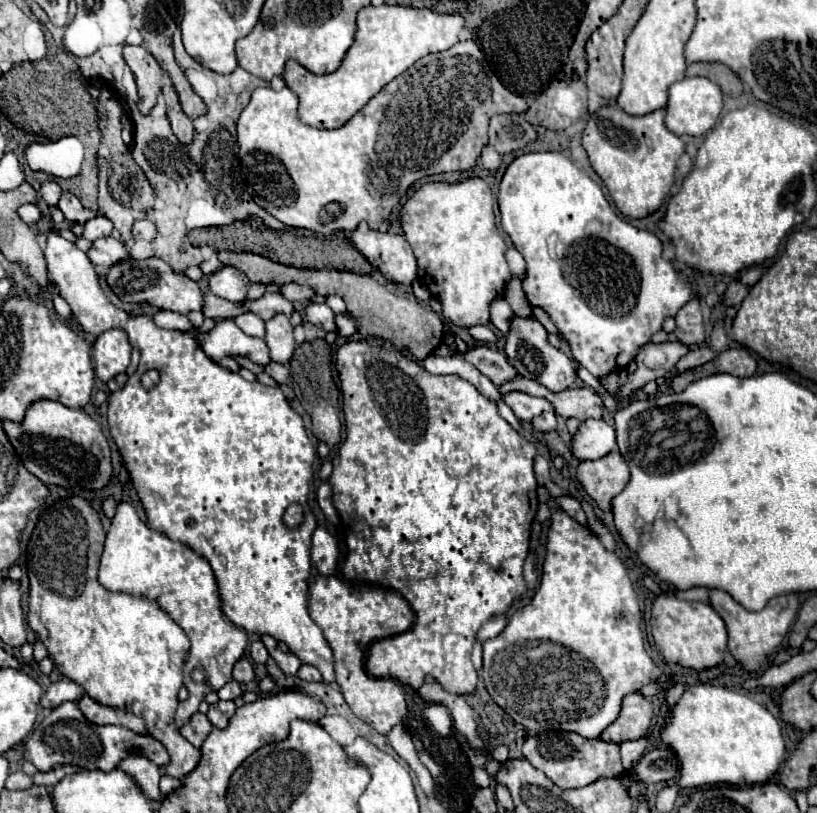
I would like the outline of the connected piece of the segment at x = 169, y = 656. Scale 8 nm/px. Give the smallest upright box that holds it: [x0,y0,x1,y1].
[27,496,201,780]

